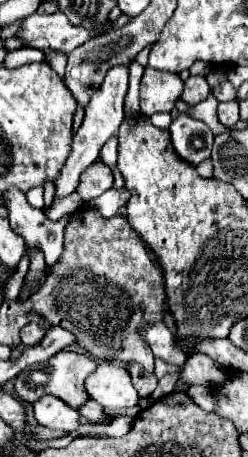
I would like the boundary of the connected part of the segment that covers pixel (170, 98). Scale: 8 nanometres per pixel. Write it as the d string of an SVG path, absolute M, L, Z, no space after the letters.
M147 66L141 78L141 112L145 116L151 116L155 112L171 112L181 92L183 80L179 74L159 72Z

